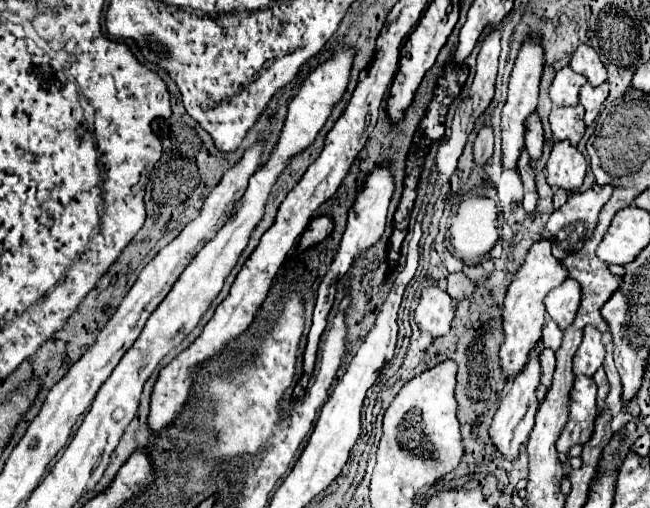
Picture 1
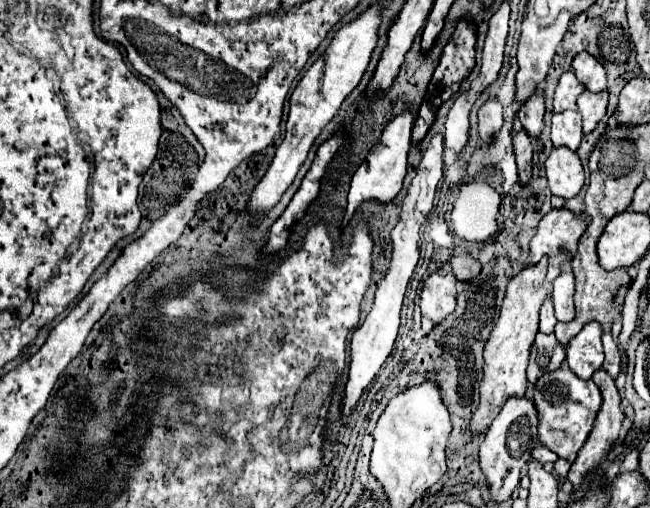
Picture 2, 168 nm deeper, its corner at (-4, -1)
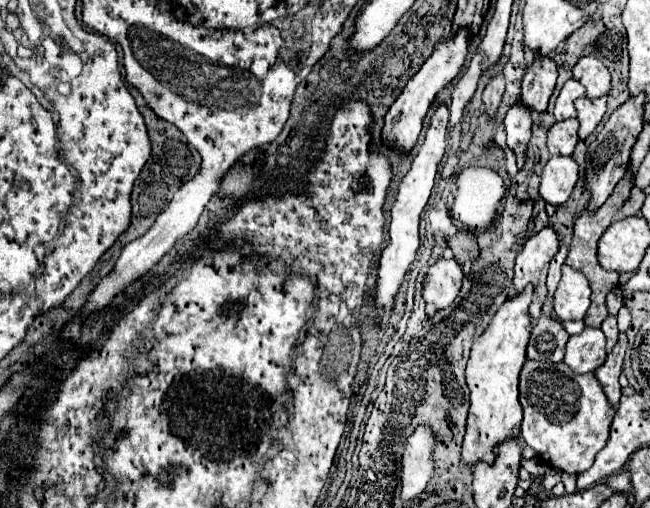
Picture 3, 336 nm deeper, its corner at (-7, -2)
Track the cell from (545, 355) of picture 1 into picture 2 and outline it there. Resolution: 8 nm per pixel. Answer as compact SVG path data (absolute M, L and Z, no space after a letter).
M537 333L529 355L529 367L527 367L529 383L535 381L541 373L559 369L563 361L565 361L565 349L561 349L561 343L557 343L555 335Z

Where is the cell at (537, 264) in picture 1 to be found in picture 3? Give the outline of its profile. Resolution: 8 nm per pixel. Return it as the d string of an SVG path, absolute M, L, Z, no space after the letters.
M526 286L520 294L508 298L484 330L484 334L472 346L466 368L466 382L470 388L470 414L462 444L462 460L466 464L474 464L478 460L494 460L492 448L520 432L518 428L522 422L522 406L518 400L518 378L526 362L526 346L532 330L532 296L534 286Z

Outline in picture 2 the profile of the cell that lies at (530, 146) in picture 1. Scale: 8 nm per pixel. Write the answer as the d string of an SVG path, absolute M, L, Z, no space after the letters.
M535 91L521 107L519 107L519 119L527 133L539 135L543 129L543 115L545 115L545 99L541 91Z

